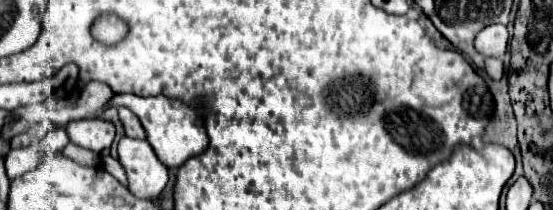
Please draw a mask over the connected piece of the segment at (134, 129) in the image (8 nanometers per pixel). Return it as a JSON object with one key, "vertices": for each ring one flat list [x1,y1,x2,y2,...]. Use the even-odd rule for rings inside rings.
{"vertices":[[121,106,121,108,119,108,119,118,121,118,123,126,125,126,127,136,131,136,131,138,141,138,141,140,147,138,145,130,143,130,143,126,141,126,141,122,139,122,139,118,137,118,129,108]]}

